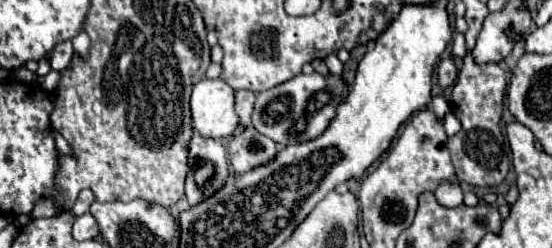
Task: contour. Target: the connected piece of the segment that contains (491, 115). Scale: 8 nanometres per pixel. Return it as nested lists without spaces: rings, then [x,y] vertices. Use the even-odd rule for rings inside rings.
[[[467,53],[463,57],[463,67],[457,75],[451,93],[451,109],[461,121],[461,131],[449,137],[451,161],[459,181],[477,187],[495,187],[499,185],[509,171],[509,147],[499,129],[499,119],[503,111],[503,97],[507,87],[507,75],[497,63],[475,65],[473,57]]]

